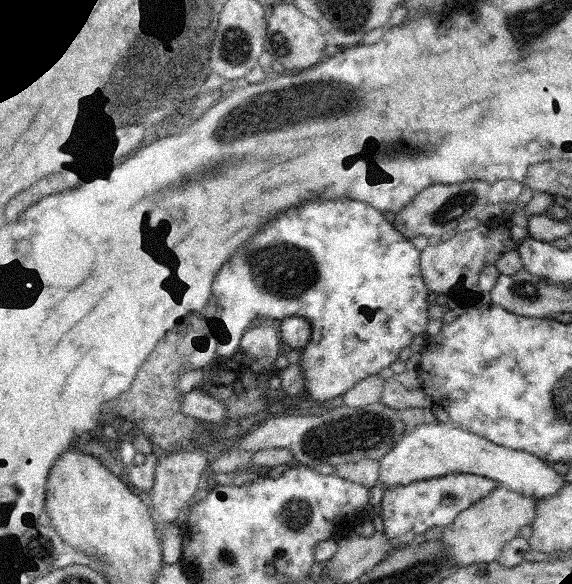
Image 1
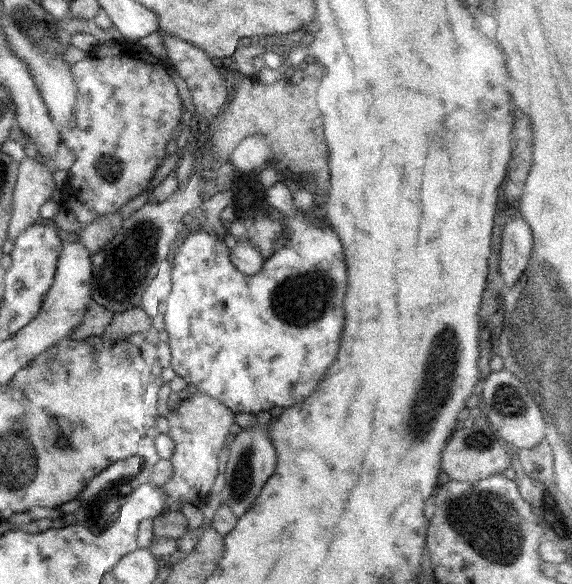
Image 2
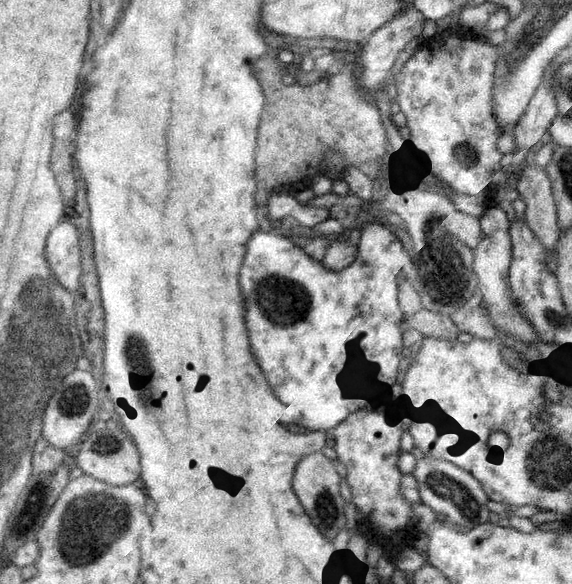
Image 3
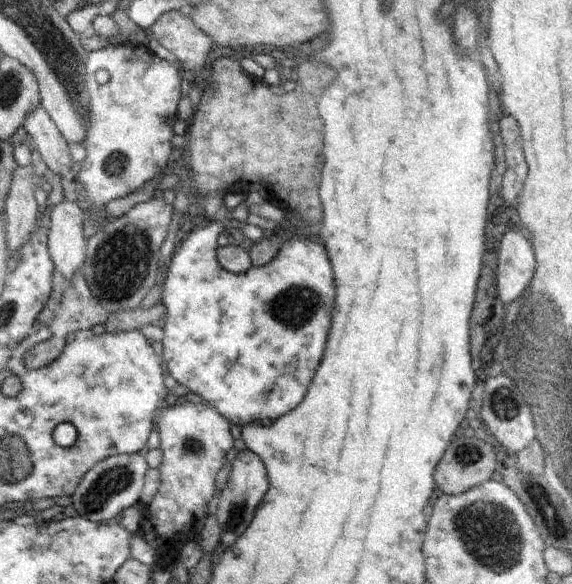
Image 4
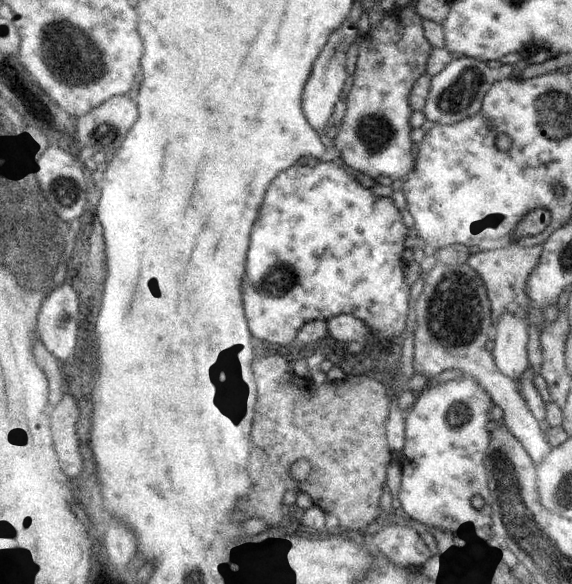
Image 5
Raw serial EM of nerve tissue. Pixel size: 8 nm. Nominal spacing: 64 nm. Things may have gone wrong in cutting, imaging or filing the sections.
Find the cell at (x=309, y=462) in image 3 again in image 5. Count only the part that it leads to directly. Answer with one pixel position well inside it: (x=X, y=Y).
(x=323, y=88)

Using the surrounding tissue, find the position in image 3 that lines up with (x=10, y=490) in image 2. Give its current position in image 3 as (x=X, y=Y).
(x=552, y=488)

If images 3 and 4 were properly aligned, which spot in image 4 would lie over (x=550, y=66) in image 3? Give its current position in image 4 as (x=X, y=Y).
(x=28, y=73)

